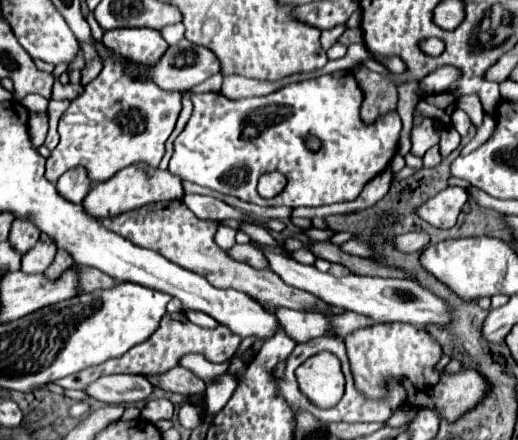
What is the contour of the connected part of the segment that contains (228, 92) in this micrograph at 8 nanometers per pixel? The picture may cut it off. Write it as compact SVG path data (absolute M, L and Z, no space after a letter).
M225 77L223 79L223 87L221 93L227 99L245 99L245 97L263 97L269 93L275 93L277 89L283 89L287 85L287 79L283 81L275 81L275 83L259 83L259 81L251 81L245 77Z

